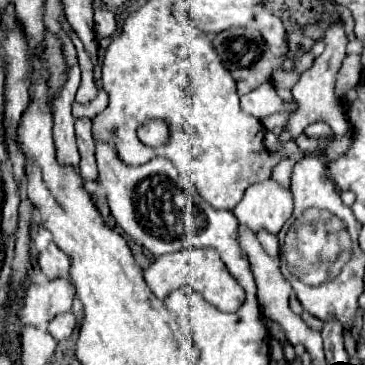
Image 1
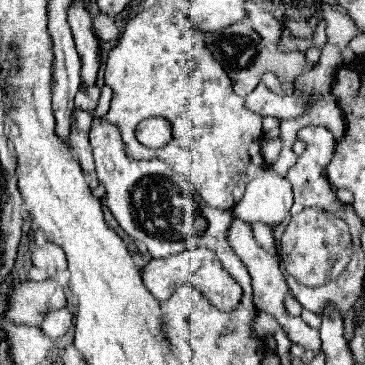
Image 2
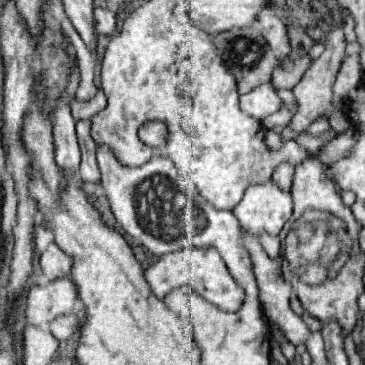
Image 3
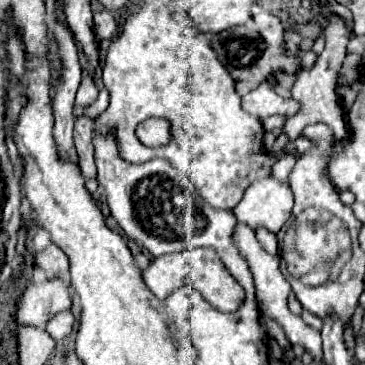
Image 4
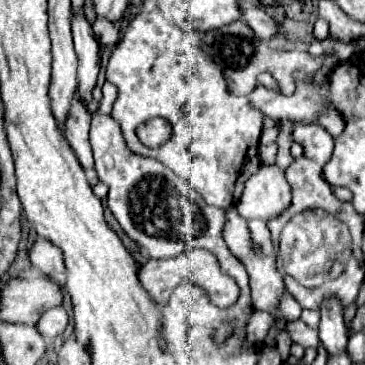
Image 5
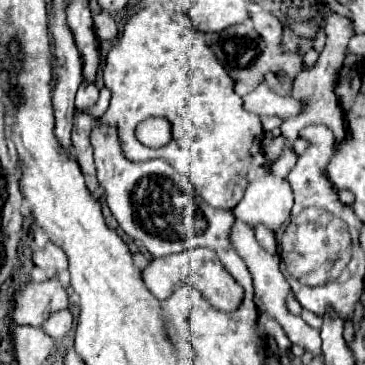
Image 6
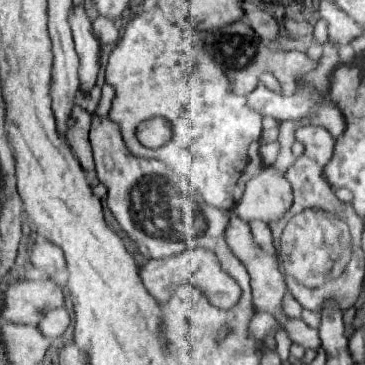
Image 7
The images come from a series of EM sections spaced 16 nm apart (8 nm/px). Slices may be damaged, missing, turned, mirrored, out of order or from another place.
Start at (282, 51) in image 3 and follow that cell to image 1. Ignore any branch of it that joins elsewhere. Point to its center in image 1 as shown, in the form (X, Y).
(272, 30)

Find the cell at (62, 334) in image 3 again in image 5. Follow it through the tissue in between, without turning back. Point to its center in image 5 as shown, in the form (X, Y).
(53, 323)

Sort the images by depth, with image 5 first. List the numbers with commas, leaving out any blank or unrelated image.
5, 7, 2, 6, 4, 1, 3

